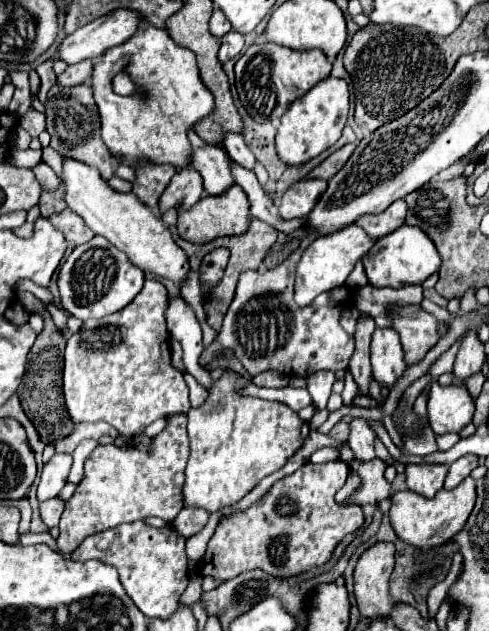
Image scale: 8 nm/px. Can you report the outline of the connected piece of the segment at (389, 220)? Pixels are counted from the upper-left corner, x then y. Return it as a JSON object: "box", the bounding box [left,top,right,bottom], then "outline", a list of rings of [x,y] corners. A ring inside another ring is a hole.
{"box":[356,201,406,239],"outline":[[[394,201],[384,213],[380,215],[364,215],[356,219],[356,225],[364,227],[366,233],[372,239],[380,239],[392,231],[396,231],[398,227],[404,225],[404,217],[406,217],[406,201]]]}

